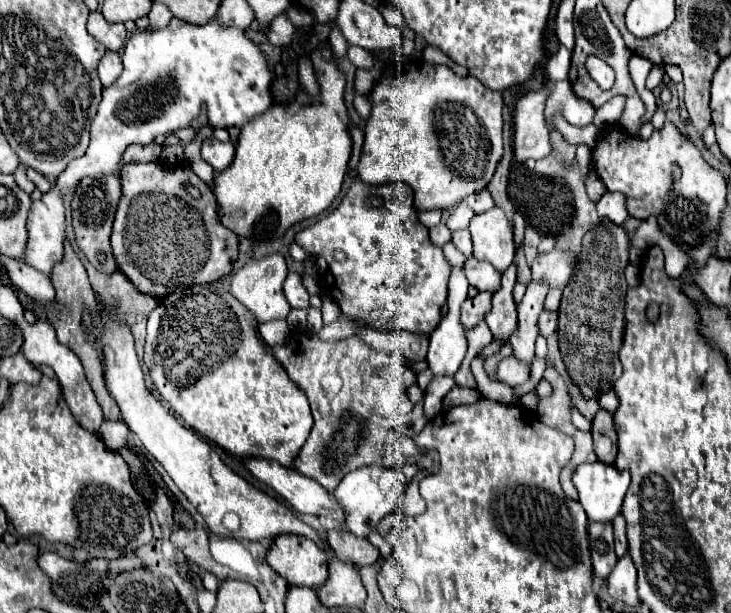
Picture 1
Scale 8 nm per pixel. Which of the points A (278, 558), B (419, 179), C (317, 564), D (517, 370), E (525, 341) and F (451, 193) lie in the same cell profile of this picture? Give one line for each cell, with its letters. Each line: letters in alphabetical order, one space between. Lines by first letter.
A C
B F
D
E

